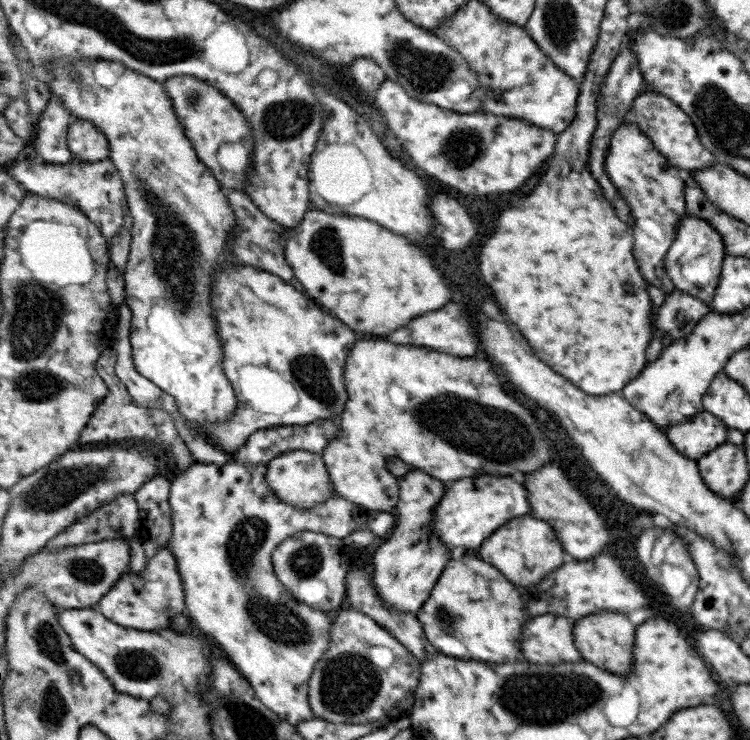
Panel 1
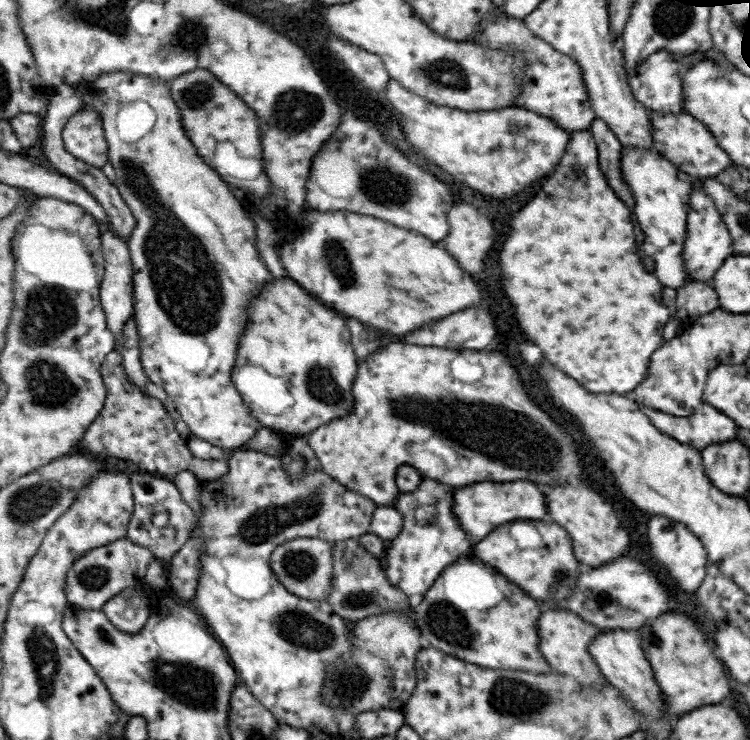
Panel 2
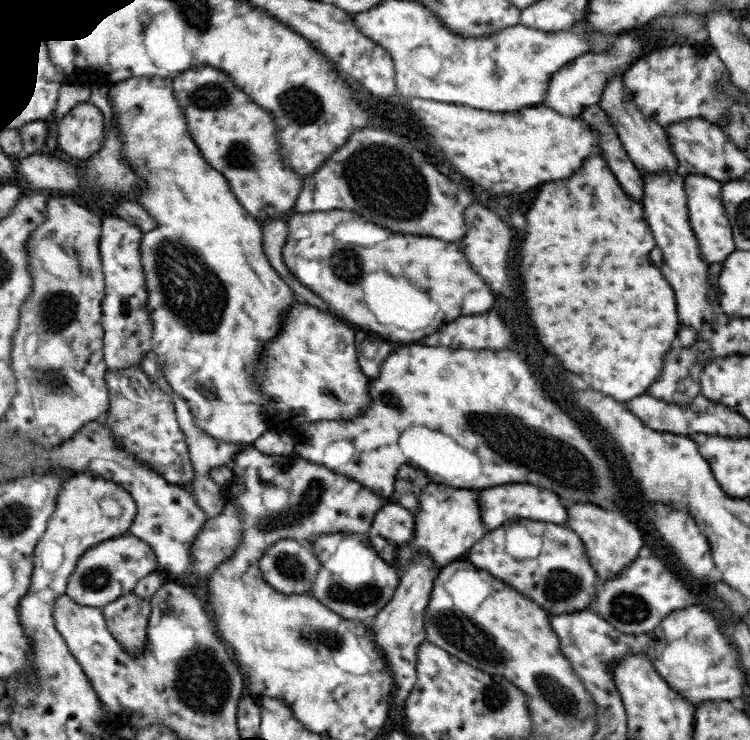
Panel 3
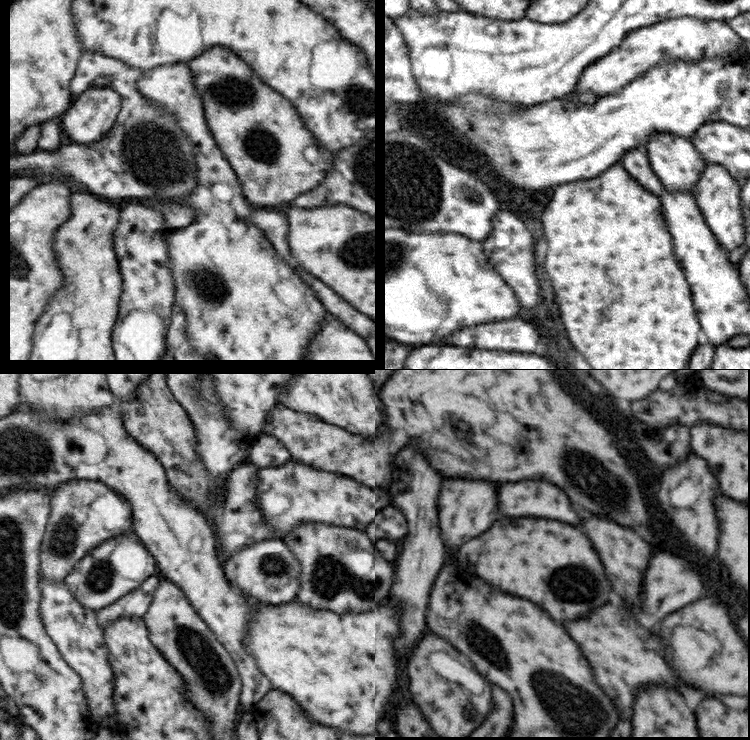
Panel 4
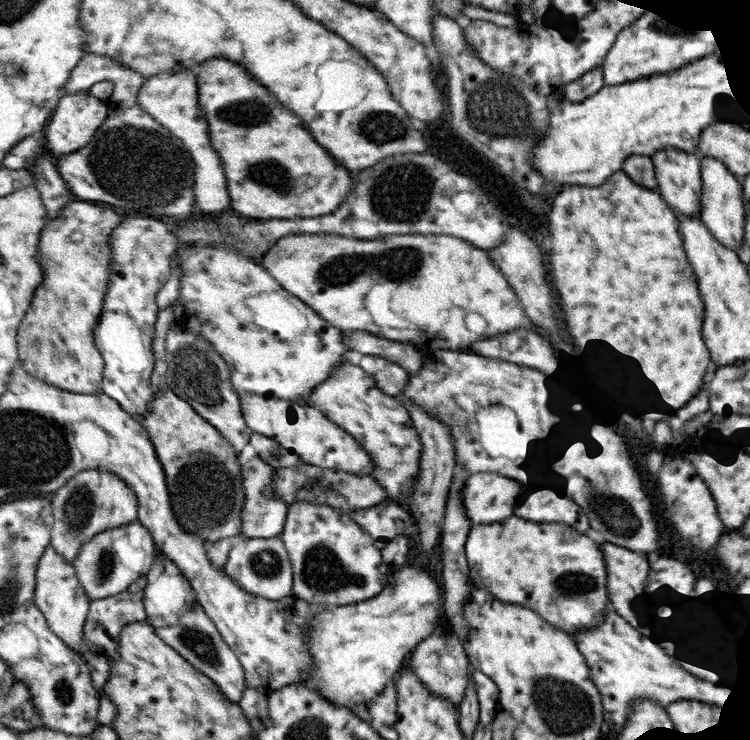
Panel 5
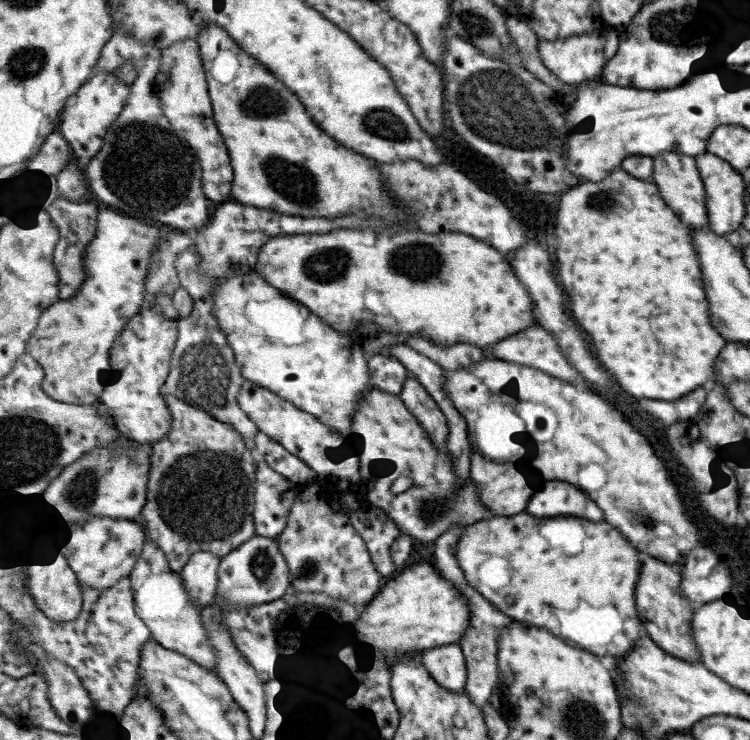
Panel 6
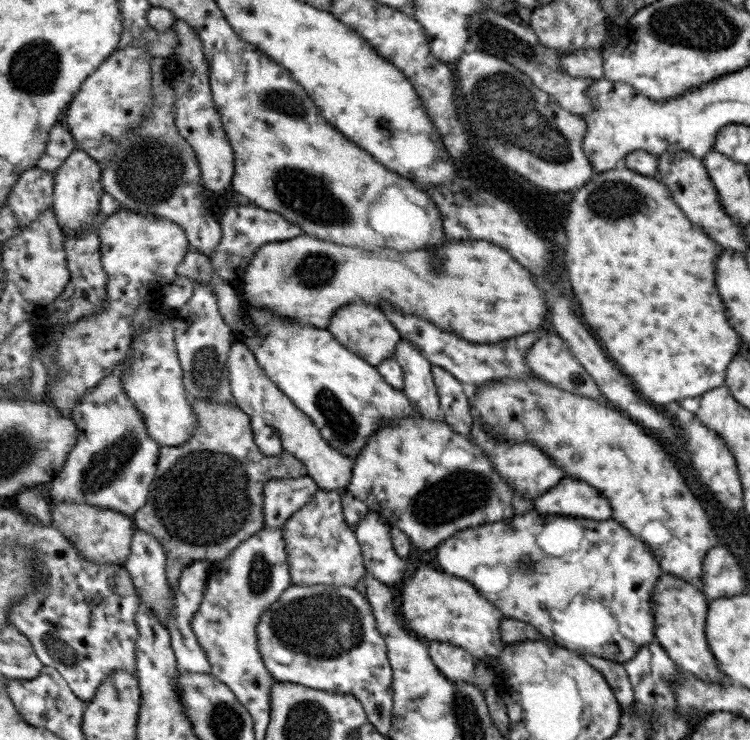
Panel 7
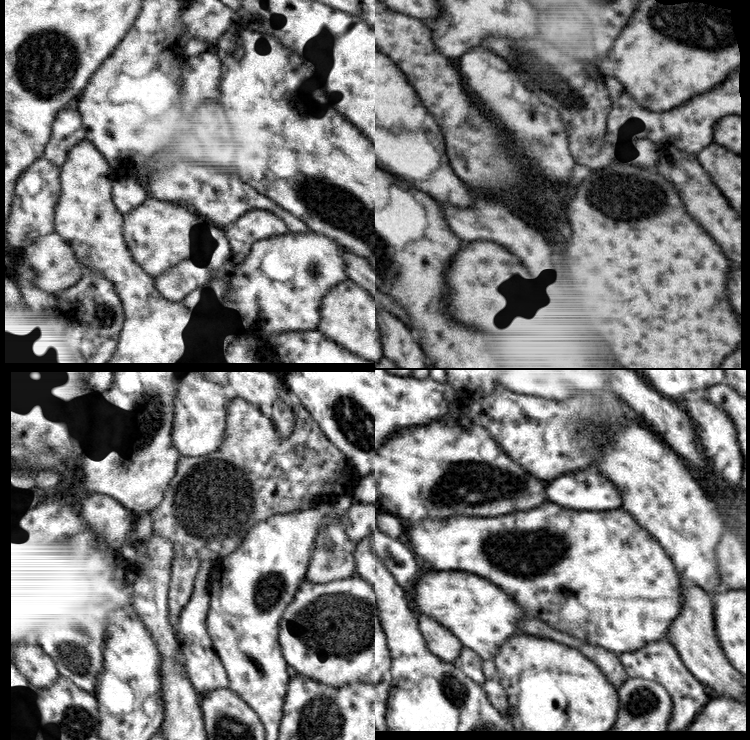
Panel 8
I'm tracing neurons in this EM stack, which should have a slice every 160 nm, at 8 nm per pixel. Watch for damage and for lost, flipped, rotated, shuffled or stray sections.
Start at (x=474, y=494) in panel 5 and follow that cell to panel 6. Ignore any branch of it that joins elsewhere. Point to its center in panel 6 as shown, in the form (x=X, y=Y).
(x=505, y=489)

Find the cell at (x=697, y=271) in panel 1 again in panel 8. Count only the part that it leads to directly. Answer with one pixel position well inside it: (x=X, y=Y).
(x=735, y=176)

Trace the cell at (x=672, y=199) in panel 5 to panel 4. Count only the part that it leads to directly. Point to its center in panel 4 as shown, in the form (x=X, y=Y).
(x=676, y=162)

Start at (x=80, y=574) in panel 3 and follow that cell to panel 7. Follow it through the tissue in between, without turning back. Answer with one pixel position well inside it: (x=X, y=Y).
(x=105, y=536)

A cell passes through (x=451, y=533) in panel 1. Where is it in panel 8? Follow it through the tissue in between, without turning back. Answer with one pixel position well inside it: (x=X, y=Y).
(x=581, y=490)

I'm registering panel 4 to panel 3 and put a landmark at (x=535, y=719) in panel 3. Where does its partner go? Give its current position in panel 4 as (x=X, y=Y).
(x=533, y=715)

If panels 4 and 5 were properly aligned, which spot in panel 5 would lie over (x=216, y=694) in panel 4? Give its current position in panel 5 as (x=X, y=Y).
(x=224, y=694)

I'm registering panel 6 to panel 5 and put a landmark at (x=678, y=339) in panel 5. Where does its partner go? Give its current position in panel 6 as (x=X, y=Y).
(x=672, y=323)

